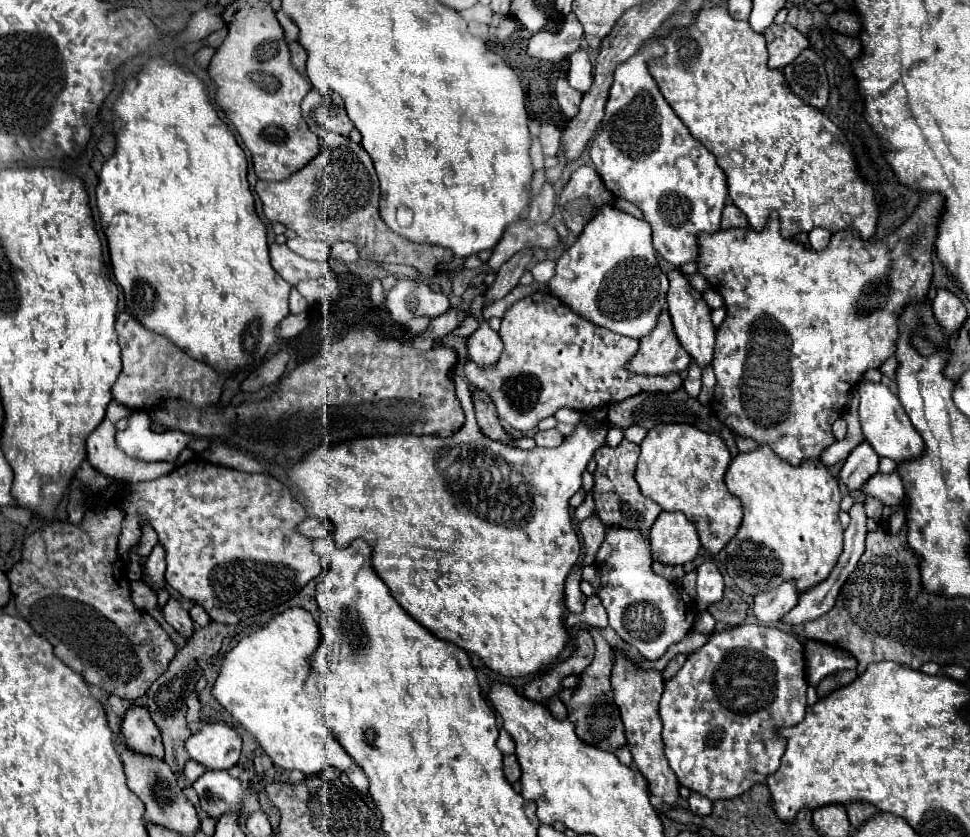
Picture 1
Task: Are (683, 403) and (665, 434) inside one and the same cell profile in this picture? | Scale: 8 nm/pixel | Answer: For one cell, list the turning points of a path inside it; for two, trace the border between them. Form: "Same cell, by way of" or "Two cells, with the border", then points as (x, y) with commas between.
Two cells, with the border (648, 431), (661, 424), (688, 424), (703, 430), (703, 432), (722, 438), (732, 457)

